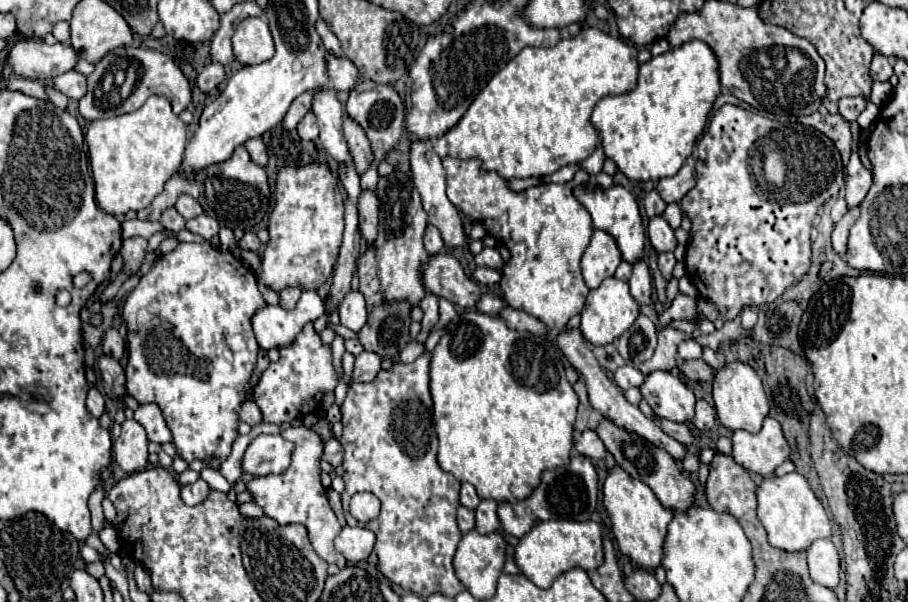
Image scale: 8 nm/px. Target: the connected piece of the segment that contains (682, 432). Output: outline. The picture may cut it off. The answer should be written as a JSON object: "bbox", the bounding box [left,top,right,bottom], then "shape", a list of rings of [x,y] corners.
{"bbox":[655,415,695,447],"shape":[[[655,415],[655,421],[661,423],[661,427],[663,427],[663,431],[665,431],[667,435],[675,437],[675,439],[681,441],[683,445],[689,447],[689,445],[695,443],[695,435],[693,435],[693,431],[691,431],[685,423],[675,423],[675,421],[667,421],[667,419],[659,419],[657,415]]]}

